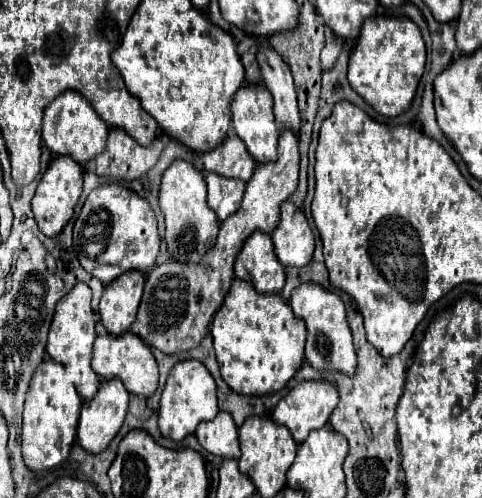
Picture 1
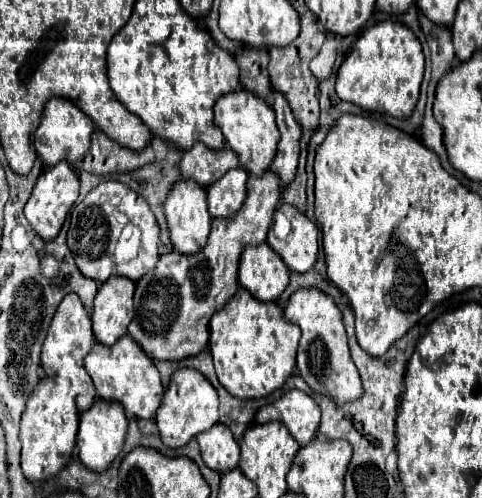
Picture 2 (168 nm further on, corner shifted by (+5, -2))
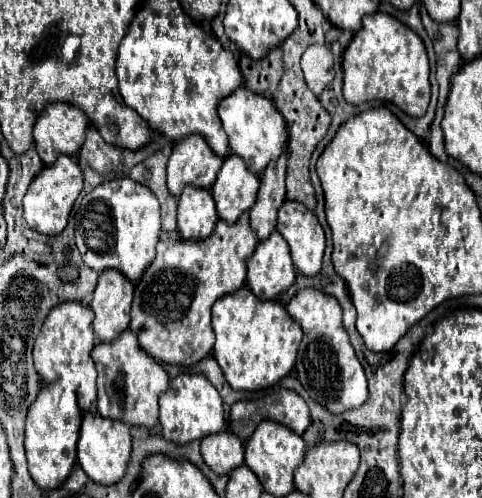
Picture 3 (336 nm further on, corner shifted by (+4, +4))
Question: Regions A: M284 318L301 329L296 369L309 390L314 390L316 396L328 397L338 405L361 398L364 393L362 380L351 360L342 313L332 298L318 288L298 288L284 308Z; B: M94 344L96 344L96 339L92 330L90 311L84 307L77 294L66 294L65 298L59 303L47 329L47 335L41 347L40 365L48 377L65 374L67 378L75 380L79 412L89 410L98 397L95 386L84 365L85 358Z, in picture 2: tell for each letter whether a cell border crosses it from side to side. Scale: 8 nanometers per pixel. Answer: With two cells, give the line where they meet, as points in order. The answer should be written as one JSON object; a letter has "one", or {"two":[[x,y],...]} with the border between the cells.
{"A":"one","B":"one"}

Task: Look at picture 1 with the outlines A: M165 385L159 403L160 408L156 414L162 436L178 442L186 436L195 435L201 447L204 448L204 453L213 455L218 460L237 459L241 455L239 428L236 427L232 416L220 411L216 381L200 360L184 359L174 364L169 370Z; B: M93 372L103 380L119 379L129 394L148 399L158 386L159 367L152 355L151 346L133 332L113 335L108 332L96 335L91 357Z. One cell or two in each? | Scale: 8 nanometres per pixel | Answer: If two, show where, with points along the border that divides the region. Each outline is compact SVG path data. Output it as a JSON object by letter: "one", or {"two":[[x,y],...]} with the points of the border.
{"A":{"two":[[220,411],[210,419],[203,420],[195,428],[195,434]]},"B":"one"}

